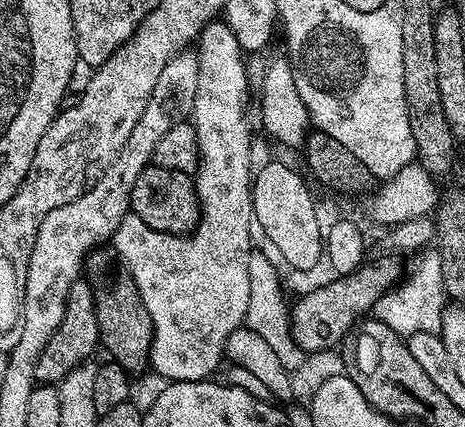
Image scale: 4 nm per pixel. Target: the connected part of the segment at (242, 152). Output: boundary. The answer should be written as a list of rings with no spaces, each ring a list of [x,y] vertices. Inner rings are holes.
[[[216,19],[210,21],[197,38],[197,54],[199,59],[199,70],[197,71],[197,93],[193,101],[192,111],[189,120],[195,126],[195,134],[199,143],[199,168],[194,174],[195,194],[199,197],[199,221],[194,229],[186,235],[177,233],[162,233],[153,227],[149,227],[136,213],[128,212],[121,219],[120,225],[115,231],[113,238],[113,253],[118,260],[123,262],[126,269],[133,275],[133,283],[137,283],[137,291],[145,303],[145,311],[149,311],[149,319],[153,327],[153,341],[151,343],[150,368],[156,369],[164,378],[164,382],[172,381],[205,381],[212,376],[211,373],[219,364],[224,364],[225,350],[229,335],[233,335],[235,329],[240,328],[246,322],[247,308],[249,307],[249,259],[253,252],[251,246],[251,227],[253,229],[253,216],[251,205],[251,187],[253,180],[253,169],[251,165],[251,129],[247,126],[247,109],[243,104],[247,101],[247,69],[243,66],[245,54],[243,48],[237,43],[233,31],[227,26],[226,20]]]

